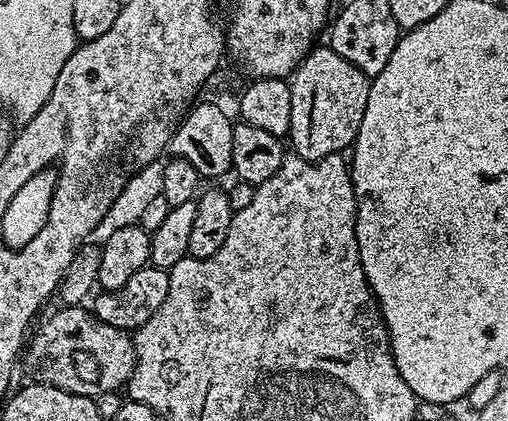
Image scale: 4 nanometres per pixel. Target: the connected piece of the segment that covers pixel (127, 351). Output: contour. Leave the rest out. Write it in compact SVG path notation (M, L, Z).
M59 306L58 311L54 311L42 324L37 324L36 330L33 332L34 340L29 340L28 350L24 355L24 363L34 367L33 378L40 383L47 383L56 389L64 389L68 393L76 393L77 395L96 396L100 393L108 393L109 391L118 391L125 388L132 377L132 369L136 361L136 353L134 352L133 338L127 332L113 327L107 323L99 321L89 310L85 311L85 306L76 307Z

